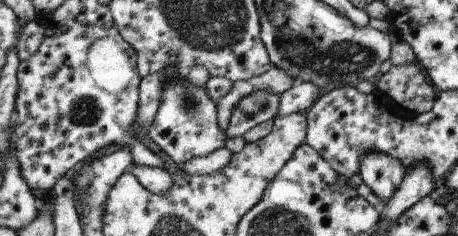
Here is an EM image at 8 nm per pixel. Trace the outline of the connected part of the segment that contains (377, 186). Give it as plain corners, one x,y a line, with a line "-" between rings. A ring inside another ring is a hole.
369,152
361,156
357,174
361,177
362,183
384,205
393,196
393,192
397,191
397,186
400,186
405,171
395,158
387,154
379,154
379,152

